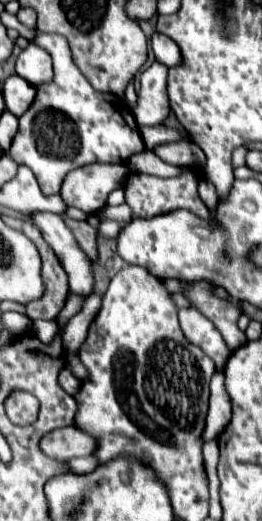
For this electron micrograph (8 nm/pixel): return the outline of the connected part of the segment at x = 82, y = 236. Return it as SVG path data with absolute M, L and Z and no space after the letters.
M64 217L66 227L74 233L78 245L82 247L82 251L90 257L96 259L96 229L92 225L88 225L86 221L74 221L70 217Z

